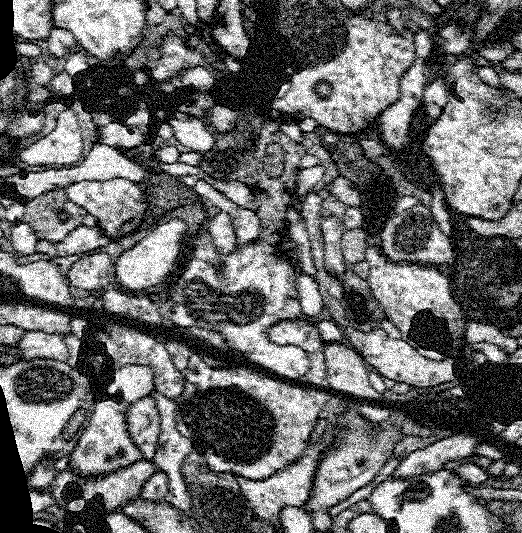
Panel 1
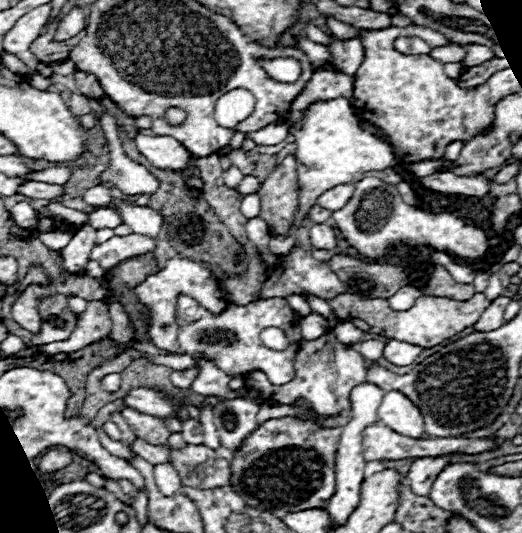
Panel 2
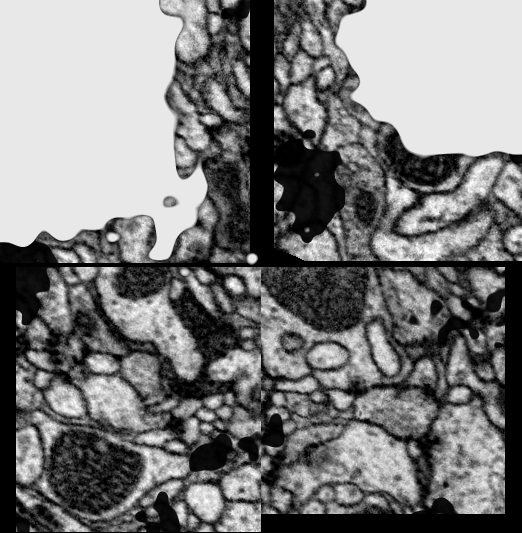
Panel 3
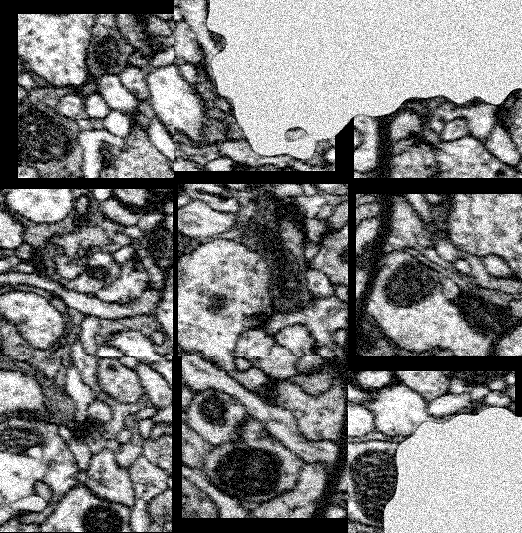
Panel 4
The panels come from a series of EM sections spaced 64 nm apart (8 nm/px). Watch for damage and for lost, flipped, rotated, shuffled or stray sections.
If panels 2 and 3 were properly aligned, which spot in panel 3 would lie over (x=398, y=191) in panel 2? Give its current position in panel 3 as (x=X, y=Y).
(x=170, y=277)

